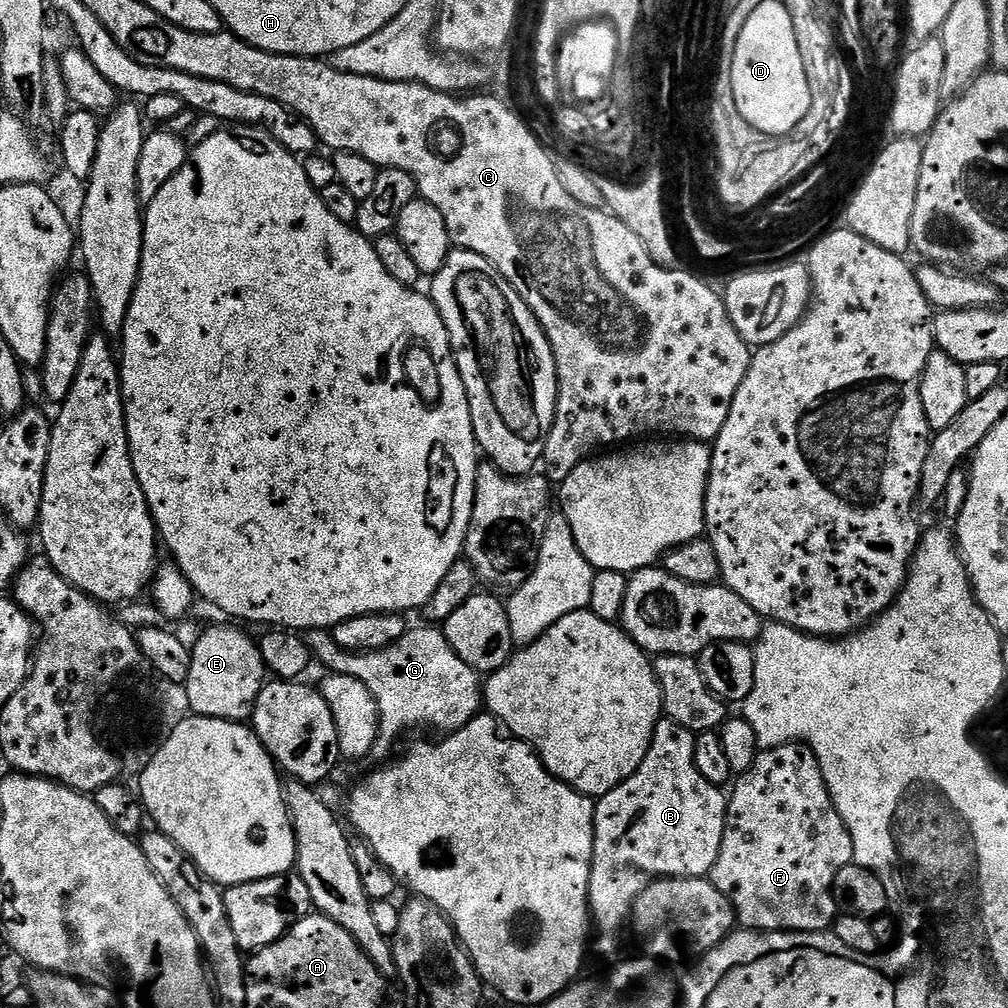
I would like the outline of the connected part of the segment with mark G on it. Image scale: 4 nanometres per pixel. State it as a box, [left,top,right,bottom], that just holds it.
[303,626,483,790]

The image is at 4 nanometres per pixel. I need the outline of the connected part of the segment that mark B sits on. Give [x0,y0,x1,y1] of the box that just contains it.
[588,718,728,956]

